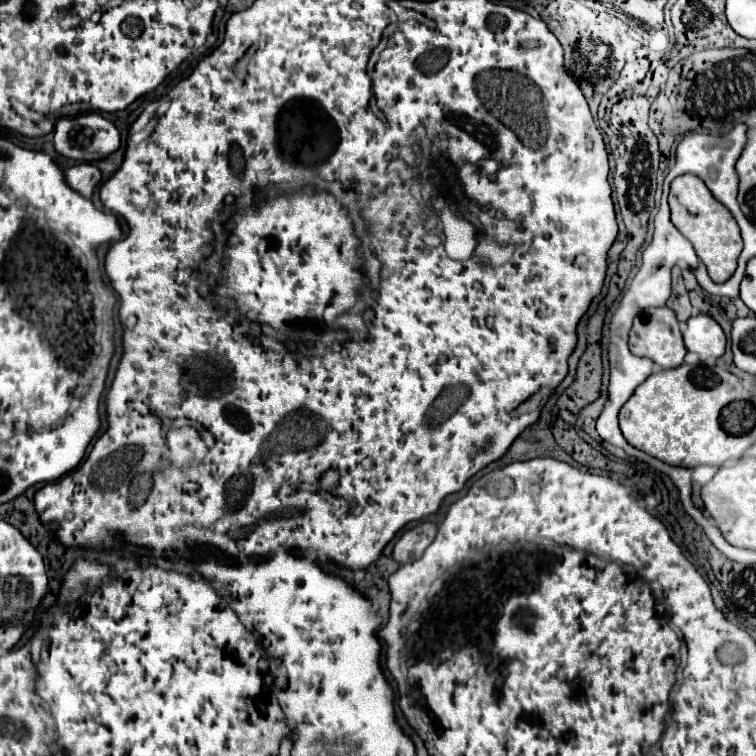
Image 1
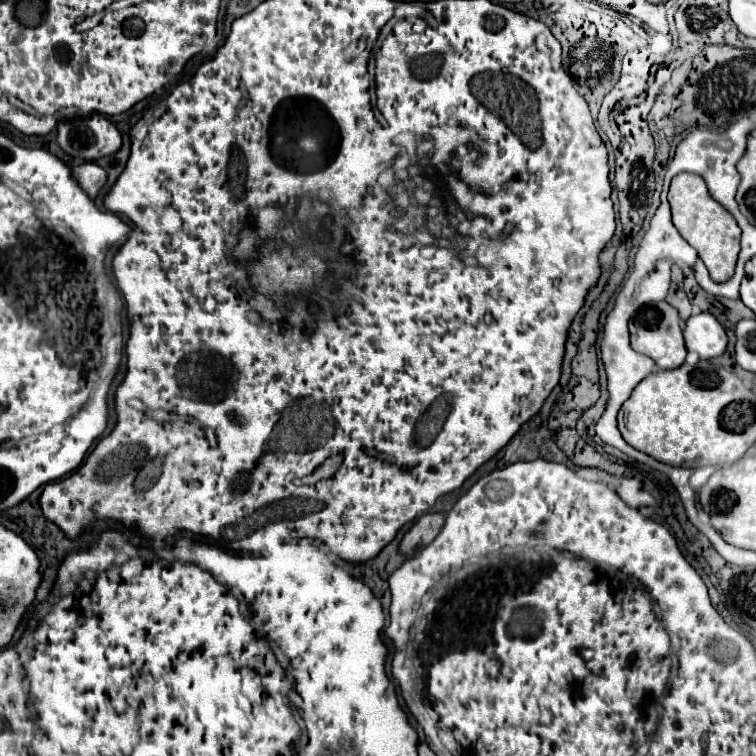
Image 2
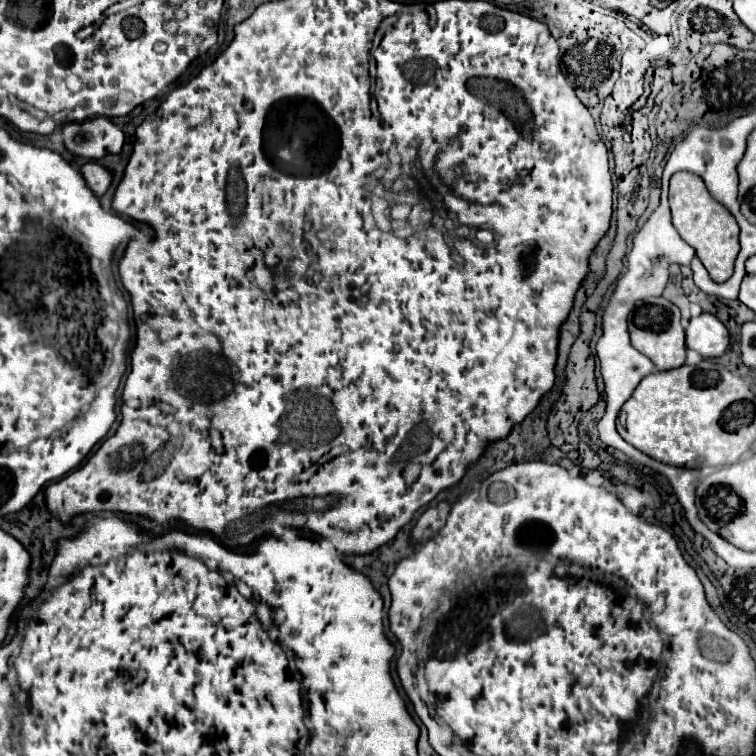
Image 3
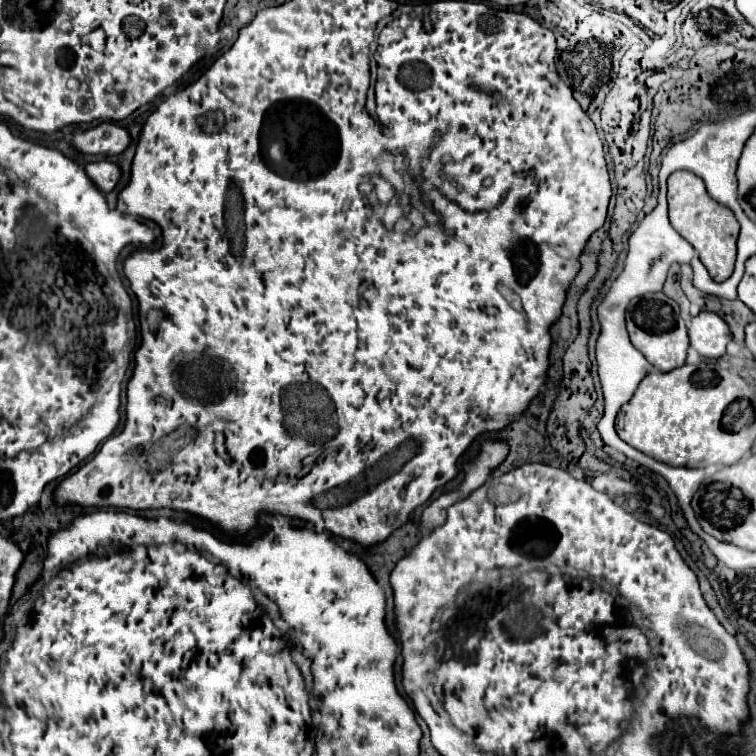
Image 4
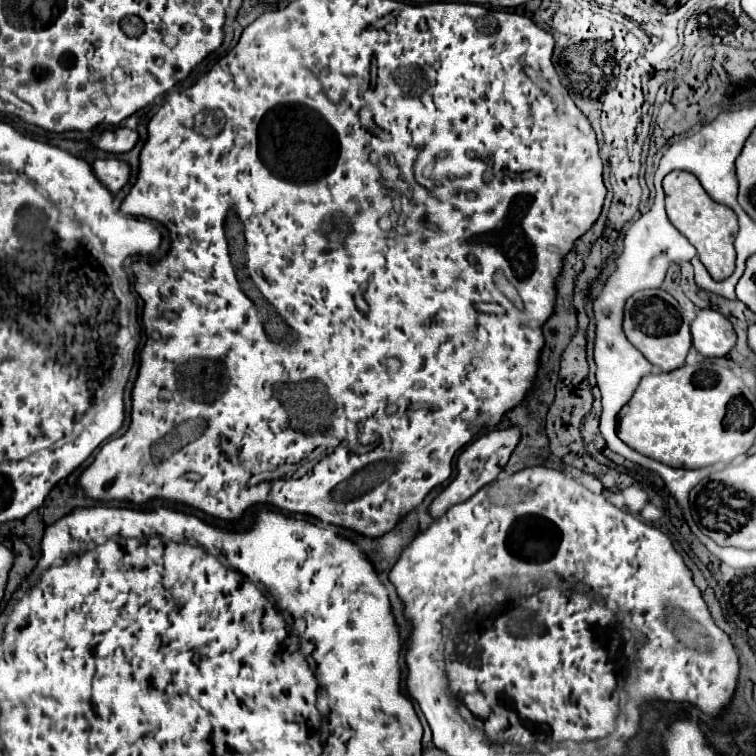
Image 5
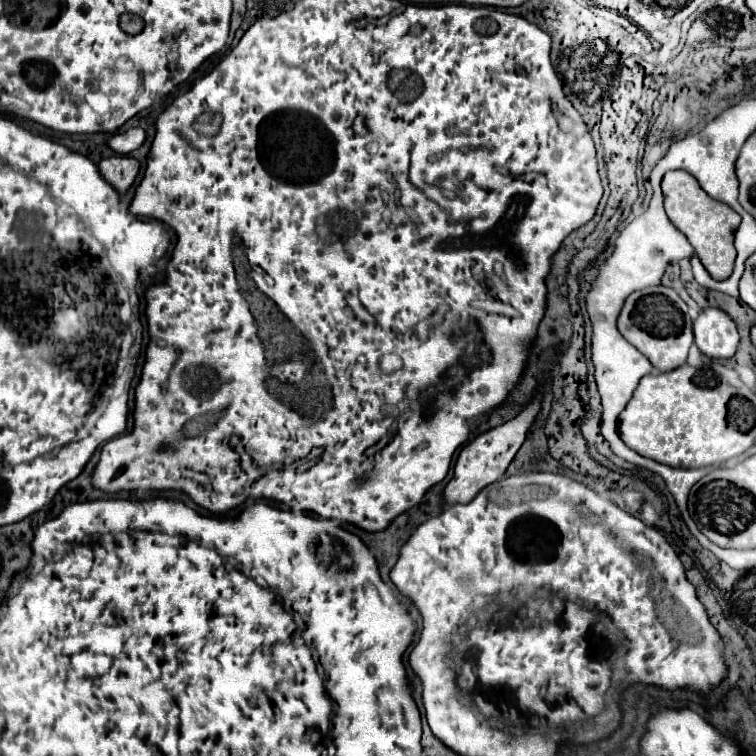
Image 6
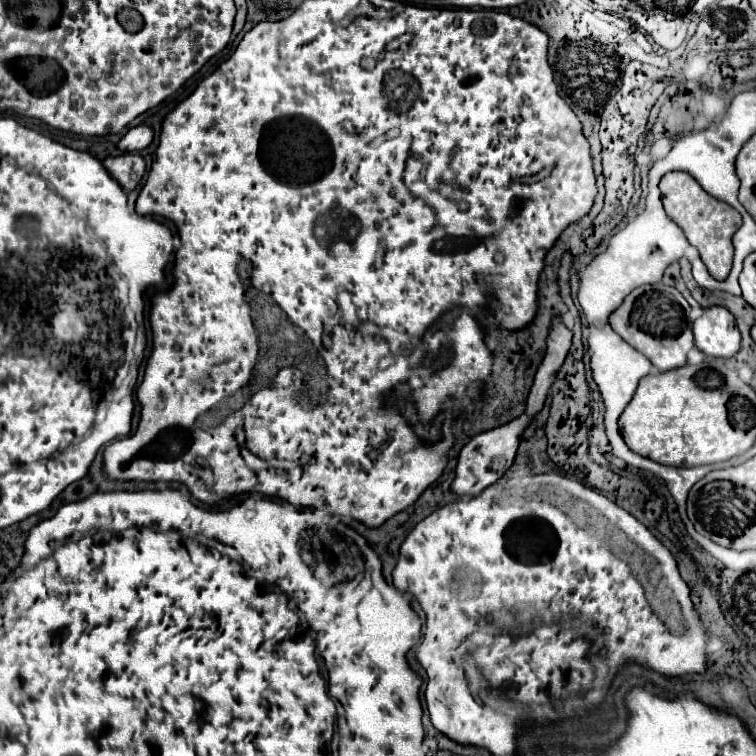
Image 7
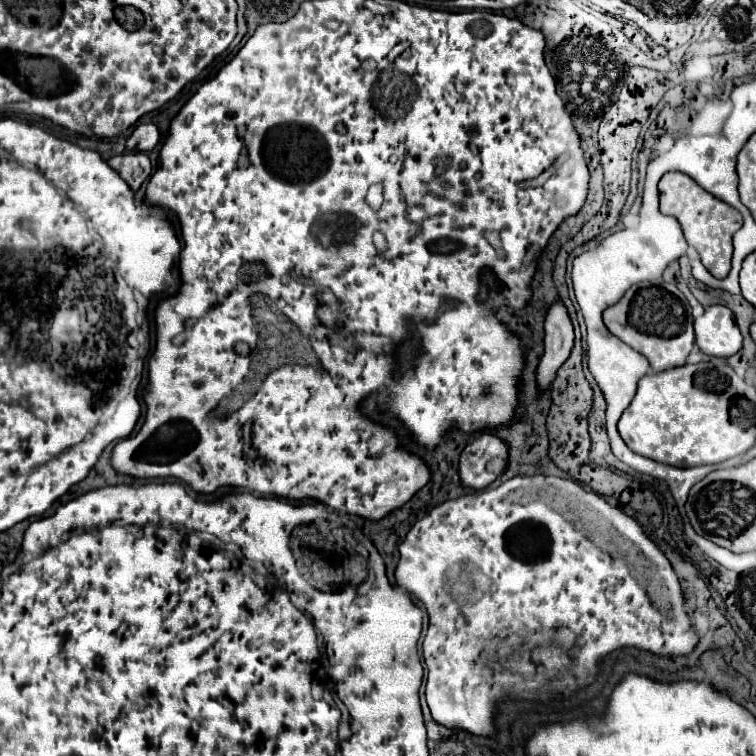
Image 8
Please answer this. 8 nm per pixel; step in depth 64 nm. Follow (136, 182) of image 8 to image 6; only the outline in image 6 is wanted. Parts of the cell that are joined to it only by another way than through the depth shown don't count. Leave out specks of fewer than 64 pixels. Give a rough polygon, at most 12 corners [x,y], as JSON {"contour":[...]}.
{"contour":[[130,156],[104,158],[98,168],[126,194],[140,172]]}

